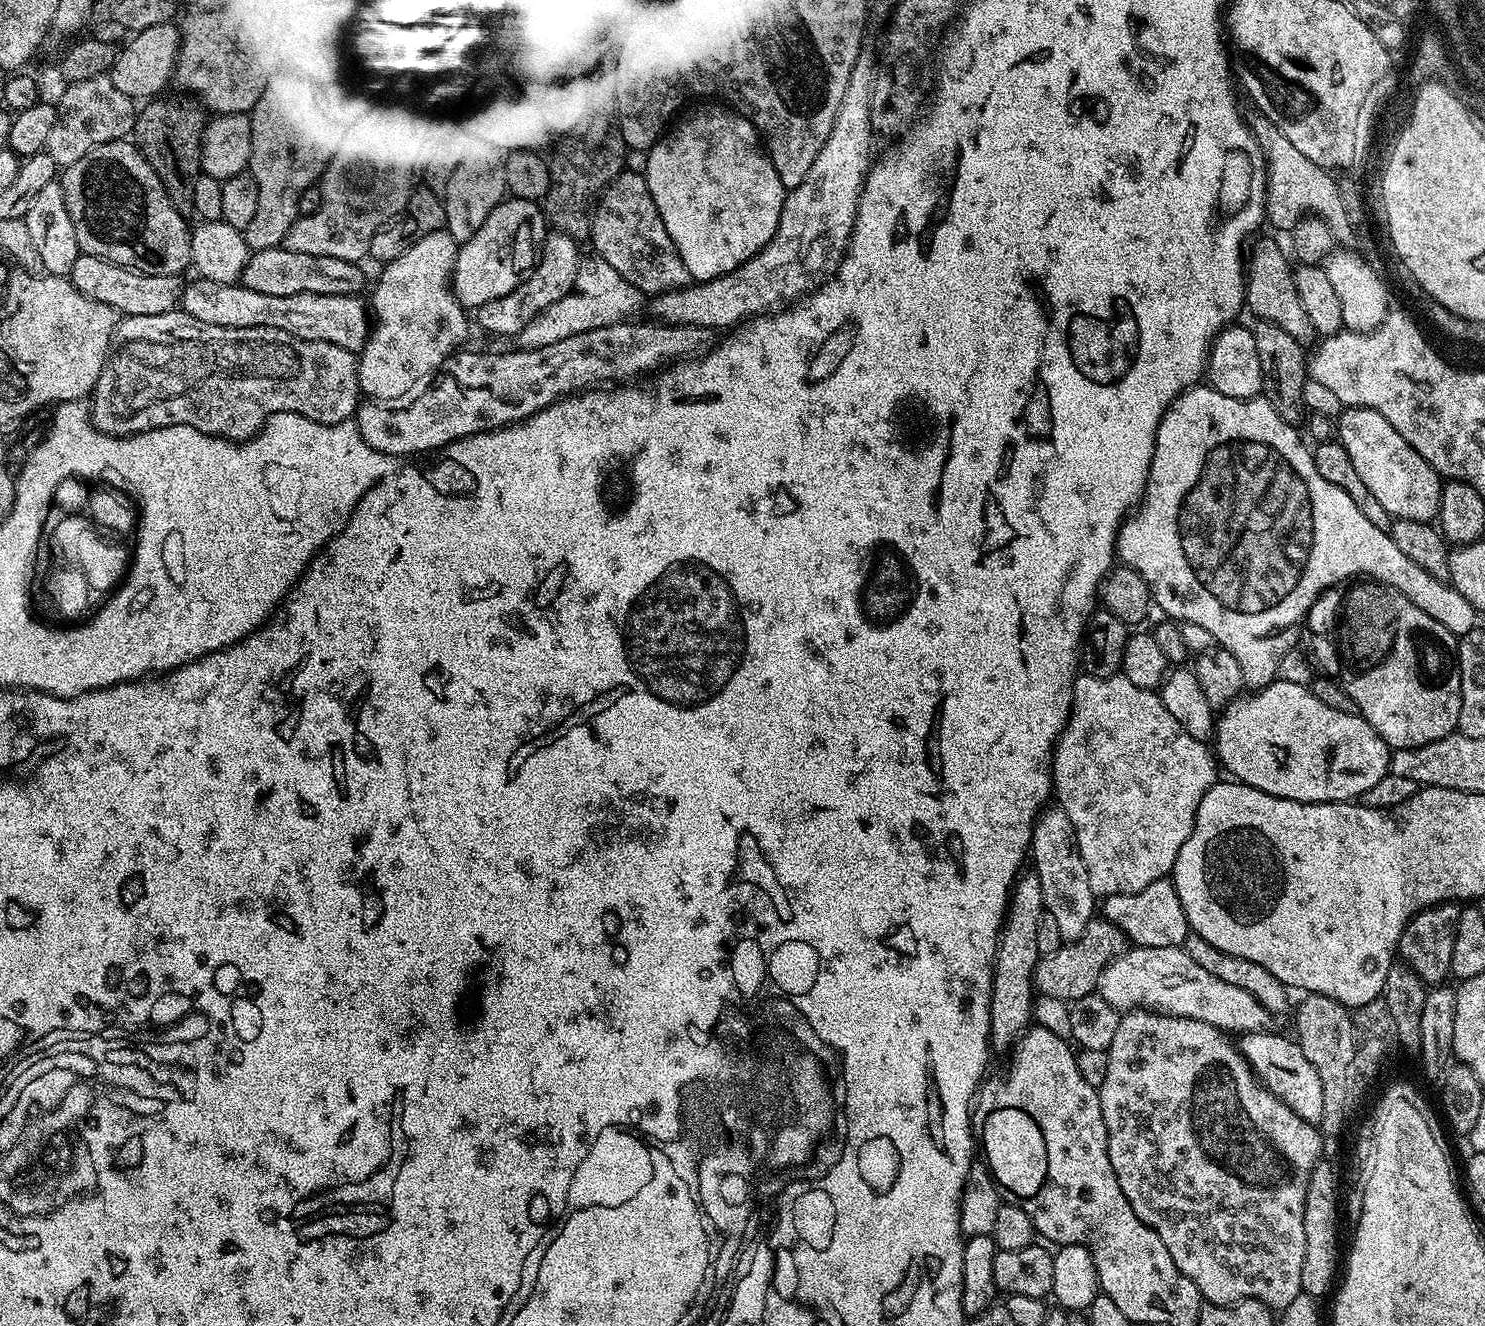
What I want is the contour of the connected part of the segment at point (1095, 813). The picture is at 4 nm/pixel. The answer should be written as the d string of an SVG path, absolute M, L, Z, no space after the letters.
M1087 674L1077 675L1072 685L1072 713L1068 715L1068 725L1061 732L1056 742L1056 751L1052 754L1052 787L1054 800L1058 807L1070 818L1070 826L1074 826L1076 845L1082 854L1082 862L1086 866L1086 875L1090 877L1090 890L1098 898L1105 896L1121 896L1122 894L1134 894L1138 890L1146 890L1150 882L1158 882L1165 879L1171 873L1174 862L1178 858L1178 850L1190 838L1194 830L1194 822L1198 814L1198 806L1212 785L1217 783L1218 761L1213 749L1205 741L1198 738L1190 738L1182 725L1162 706L1159 695L1151 688L1134 686L1130 678L1122 674L1110 678L1098 678Z

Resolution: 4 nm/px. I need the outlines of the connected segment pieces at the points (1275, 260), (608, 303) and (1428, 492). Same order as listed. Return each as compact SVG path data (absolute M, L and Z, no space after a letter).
M1260 240L1254 244L1251 245L1250 255L1246 260L1247 311L1252 311L1260 320L1282 326L1282 330L1286 330L1290 338L1308 342L1308 339L1313 339L1314 331L1310 317L1302 306L1302 298L1298 298L1298 286L1294 286L1294 264L1289 253L1284 253L1272 240Z
M599 258L591 259L585 259L581 263L576 286L571 294L559 300L554 306L547 308L524 329L522 336L523 339L529 340L529 345L541 348L591 328L619 324L635 317L632 315L643 304L645 307L646 297L644 293L634 286L630 286L630 282L626 282L626 278L622 278L622 274L618 274L618 270L614 270L614 266L610 266L610 262Z
M1345 407L1338 417L1338 442L1350 454L1350 462L1354 462L1354 470L1358 470L1370 494L1382 502L1389 516L1414 522L1432 522L1439 517L1442 477L1378 410Z

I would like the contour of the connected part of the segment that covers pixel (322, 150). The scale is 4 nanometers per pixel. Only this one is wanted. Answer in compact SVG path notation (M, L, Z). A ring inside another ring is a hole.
M273 79L265 86L250 113L250 171L254 182L258 182L258 214L254 214L250 226L243 229L243 233L252 252L283 245L288 231L300 216L298 198L302 198L302 194L323 177L338 147L338 135L316 97L317 89L296 80Z

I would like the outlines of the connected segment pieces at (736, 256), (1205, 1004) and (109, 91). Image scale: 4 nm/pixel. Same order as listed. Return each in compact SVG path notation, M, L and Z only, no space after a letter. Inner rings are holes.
M735 110L724 111L728 112L700 112L697 116L690 117L669 140L667 138L661 139L647 153L648 172L646 171L646 179L648 189L654 198L654 204L658 206L658 214L666 226L666 234L670 234L674 246L678 246L678 254L682 254L682 262L686 262L686 270L690 270L693 281L696 282L714 280L719 276L725 276L728 272L734 271L738 266L742 266L750 258L754 258L759 254L770 242L770 238L774 238L774 234L778 230L786 195L784 180L778 174L775 166L772 165L772 157L768 155L760 133L739 112Z
M1129 947L1102 970L1098 995L1106 998L1110 1006L1121 1010L1142 1007L1170 1016L1194 1018L1222 1028L1229 1034L1262 1032L1274 1020L1273 1013L1266 1011L1254 994L1246 994L1246 990L1238 990L1238 986L1230 986L1230 982L1214 978L1214 974L1202 970L1202 966L1198 966L1183 947Z
M111 75L86 78L86 82L68 84L65 89L56 104L54 130L50 130L46 149L58 166L78 162L78 158L90 154L94 146L125 139L136 125L137 105L131 96L122 94L122 90L114 86Z

